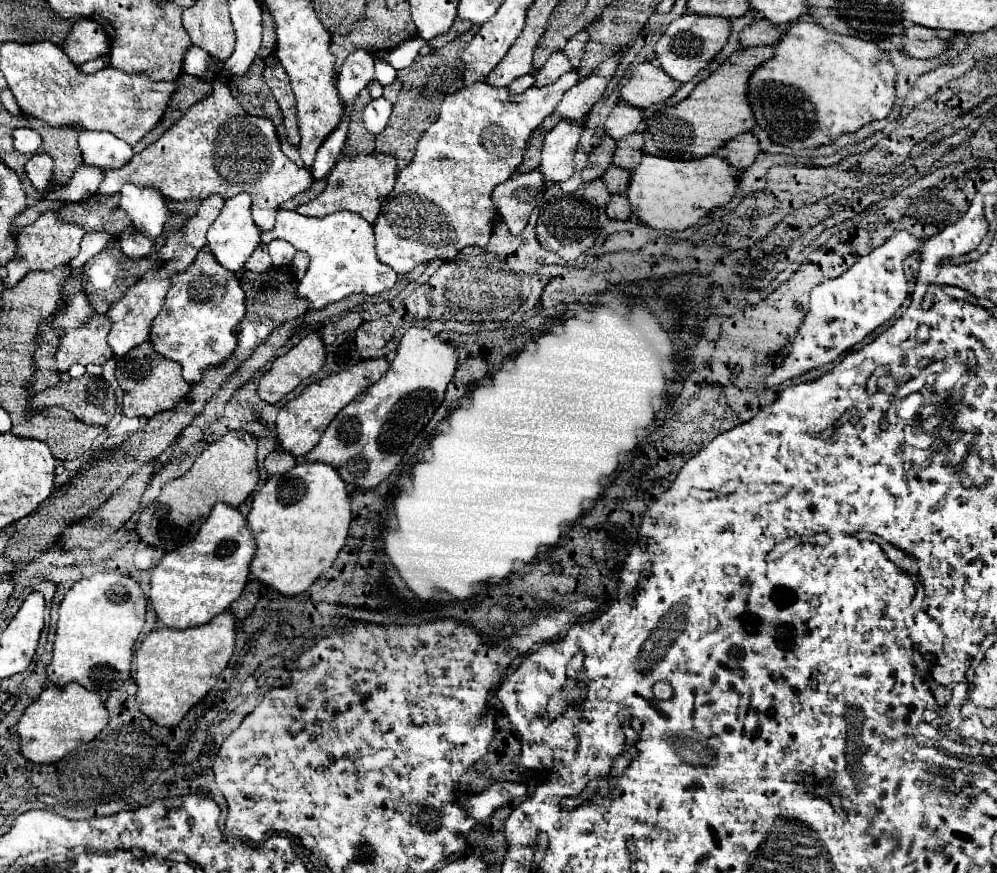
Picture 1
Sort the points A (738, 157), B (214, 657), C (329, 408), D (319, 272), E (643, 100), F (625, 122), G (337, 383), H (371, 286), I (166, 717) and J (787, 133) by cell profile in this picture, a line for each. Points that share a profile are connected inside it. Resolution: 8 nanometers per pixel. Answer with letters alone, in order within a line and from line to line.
A
B I
C G
D H
E
F
J

